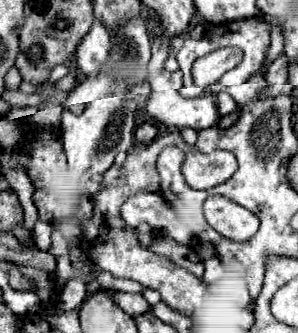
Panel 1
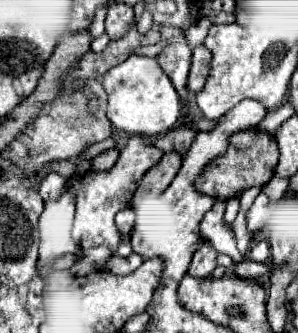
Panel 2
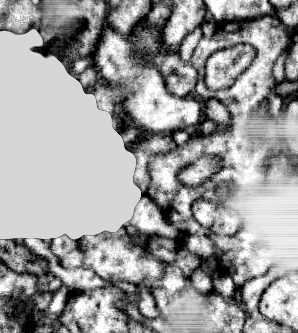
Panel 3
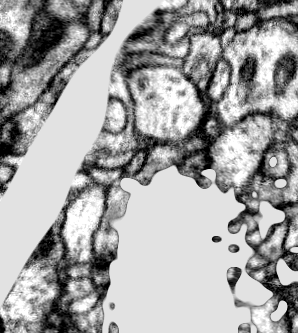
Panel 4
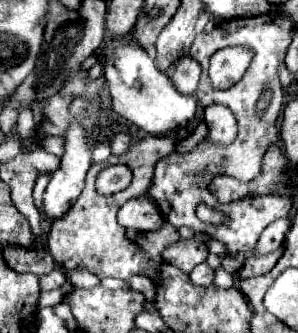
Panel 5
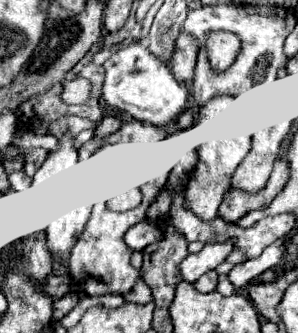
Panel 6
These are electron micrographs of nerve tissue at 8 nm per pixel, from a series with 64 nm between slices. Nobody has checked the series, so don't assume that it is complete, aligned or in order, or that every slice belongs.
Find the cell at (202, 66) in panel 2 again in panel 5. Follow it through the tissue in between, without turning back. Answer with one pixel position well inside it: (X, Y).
(186, 74)

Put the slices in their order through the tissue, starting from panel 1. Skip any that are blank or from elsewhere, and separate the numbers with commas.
1, 3, 5, 6, 4, 2

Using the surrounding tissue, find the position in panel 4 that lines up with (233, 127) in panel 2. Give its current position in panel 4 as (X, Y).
(259, 137)

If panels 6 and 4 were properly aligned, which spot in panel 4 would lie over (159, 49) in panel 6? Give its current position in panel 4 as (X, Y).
(194, 74)

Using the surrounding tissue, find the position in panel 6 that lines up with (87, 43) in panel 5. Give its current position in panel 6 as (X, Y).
(86, 40)

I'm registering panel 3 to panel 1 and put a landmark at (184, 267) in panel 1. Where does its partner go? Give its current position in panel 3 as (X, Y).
(172, 268)

